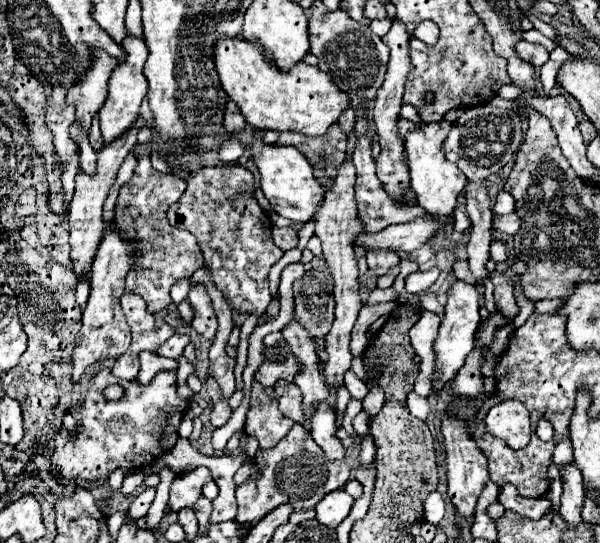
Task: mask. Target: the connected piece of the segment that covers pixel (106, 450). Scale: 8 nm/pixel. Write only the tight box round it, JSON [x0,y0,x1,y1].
[52,368,188,480]

